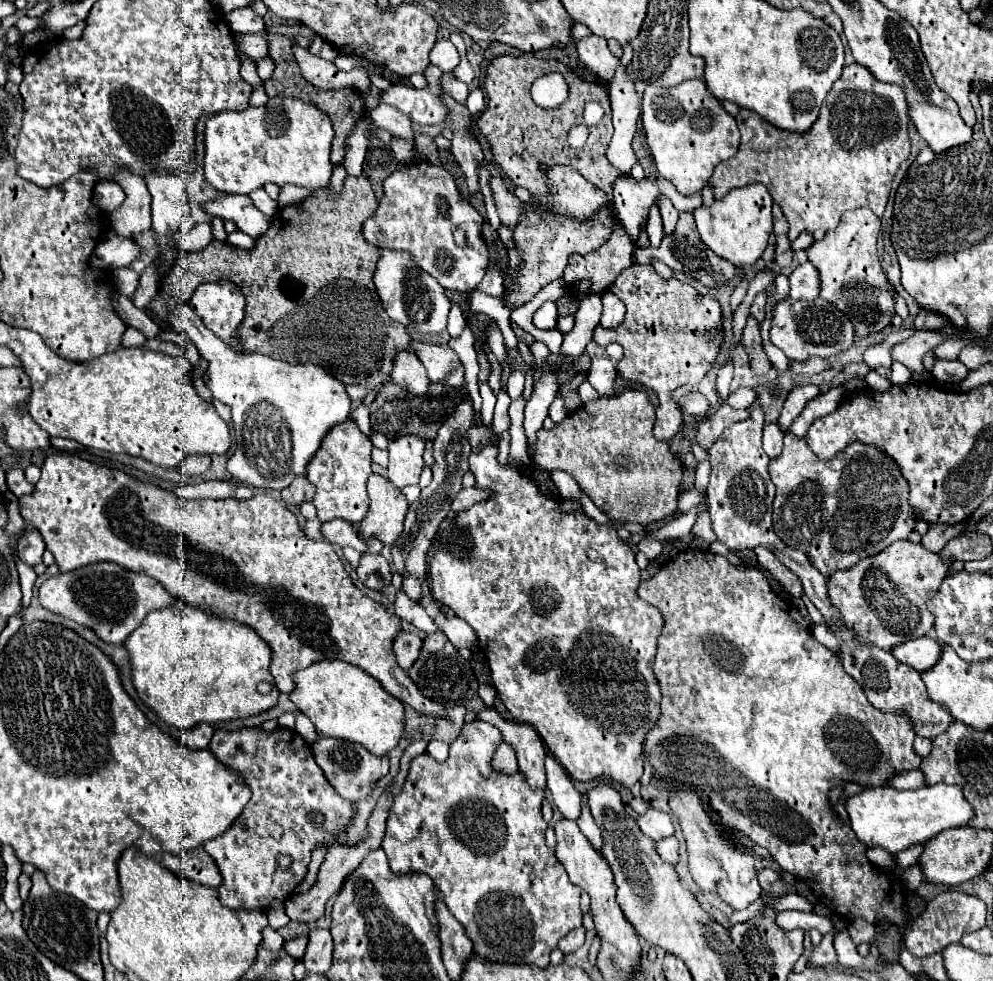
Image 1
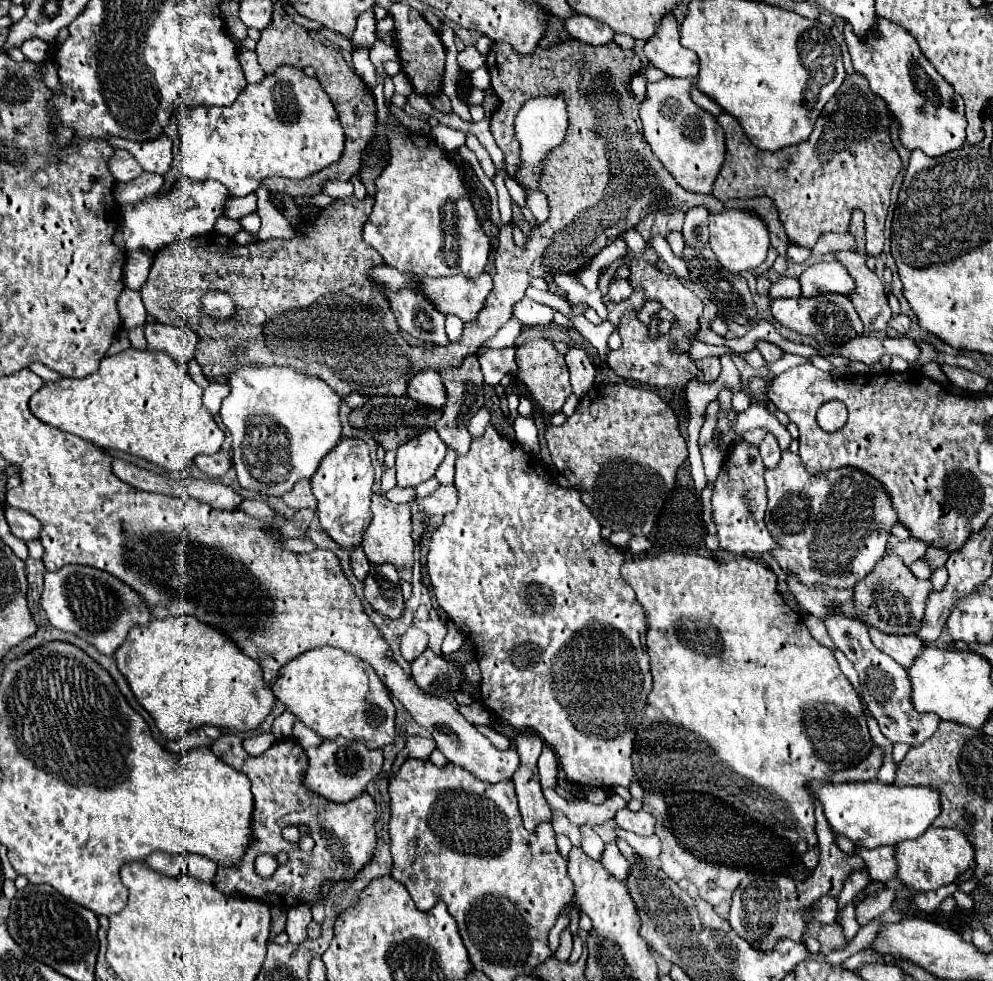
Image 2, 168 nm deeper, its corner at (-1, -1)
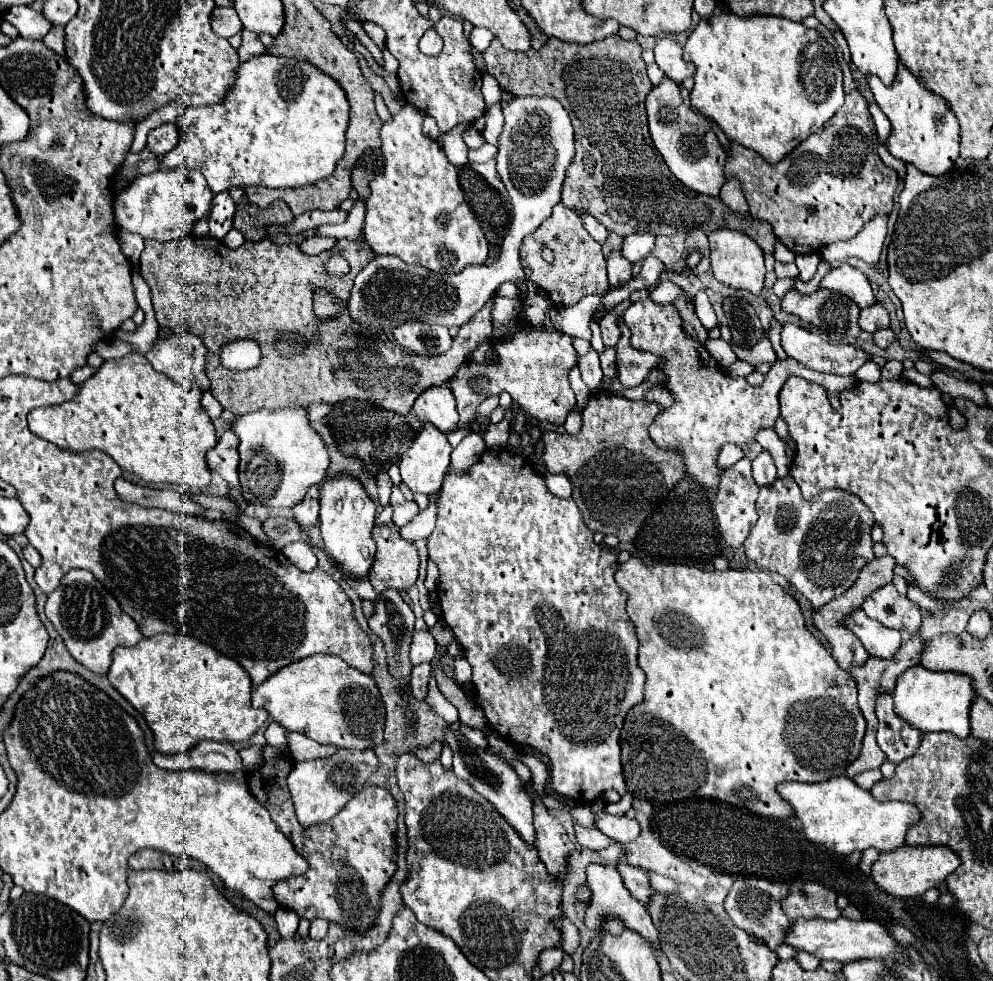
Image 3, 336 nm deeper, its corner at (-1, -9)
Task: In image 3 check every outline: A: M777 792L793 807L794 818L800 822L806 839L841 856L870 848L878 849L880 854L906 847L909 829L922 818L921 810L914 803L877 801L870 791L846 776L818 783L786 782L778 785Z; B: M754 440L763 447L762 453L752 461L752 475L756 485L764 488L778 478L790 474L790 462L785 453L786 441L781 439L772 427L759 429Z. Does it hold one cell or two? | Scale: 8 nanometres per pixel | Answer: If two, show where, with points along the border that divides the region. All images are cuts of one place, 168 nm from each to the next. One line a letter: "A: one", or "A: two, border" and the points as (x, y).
A: one
B: two, border (764, 450), (769, 453), (773, 460), (778, 477)

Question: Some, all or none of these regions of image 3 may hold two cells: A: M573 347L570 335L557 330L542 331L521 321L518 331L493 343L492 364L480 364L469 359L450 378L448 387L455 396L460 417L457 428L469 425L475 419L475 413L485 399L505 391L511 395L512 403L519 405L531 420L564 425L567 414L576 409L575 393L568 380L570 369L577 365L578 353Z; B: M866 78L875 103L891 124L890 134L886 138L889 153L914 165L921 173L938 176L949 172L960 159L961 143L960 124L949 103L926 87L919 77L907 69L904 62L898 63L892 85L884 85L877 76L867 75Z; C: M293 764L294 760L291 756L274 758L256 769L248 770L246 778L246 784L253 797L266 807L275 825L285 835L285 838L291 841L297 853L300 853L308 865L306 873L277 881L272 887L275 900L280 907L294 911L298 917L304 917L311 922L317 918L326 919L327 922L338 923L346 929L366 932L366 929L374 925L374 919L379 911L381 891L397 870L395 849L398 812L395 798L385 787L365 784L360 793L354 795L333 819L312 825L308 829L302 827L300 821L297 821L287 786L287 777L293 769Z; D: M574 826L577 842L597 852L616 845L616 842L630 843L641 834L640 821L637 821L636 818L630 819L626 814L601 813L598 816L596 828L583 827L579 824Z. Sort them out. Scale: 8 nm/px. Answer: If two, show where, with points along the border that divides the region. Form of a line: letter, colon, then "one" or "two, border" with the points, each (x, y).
A: one
B: one
C: one
D: two, border (595, 828), (598, 828), (615, 842)

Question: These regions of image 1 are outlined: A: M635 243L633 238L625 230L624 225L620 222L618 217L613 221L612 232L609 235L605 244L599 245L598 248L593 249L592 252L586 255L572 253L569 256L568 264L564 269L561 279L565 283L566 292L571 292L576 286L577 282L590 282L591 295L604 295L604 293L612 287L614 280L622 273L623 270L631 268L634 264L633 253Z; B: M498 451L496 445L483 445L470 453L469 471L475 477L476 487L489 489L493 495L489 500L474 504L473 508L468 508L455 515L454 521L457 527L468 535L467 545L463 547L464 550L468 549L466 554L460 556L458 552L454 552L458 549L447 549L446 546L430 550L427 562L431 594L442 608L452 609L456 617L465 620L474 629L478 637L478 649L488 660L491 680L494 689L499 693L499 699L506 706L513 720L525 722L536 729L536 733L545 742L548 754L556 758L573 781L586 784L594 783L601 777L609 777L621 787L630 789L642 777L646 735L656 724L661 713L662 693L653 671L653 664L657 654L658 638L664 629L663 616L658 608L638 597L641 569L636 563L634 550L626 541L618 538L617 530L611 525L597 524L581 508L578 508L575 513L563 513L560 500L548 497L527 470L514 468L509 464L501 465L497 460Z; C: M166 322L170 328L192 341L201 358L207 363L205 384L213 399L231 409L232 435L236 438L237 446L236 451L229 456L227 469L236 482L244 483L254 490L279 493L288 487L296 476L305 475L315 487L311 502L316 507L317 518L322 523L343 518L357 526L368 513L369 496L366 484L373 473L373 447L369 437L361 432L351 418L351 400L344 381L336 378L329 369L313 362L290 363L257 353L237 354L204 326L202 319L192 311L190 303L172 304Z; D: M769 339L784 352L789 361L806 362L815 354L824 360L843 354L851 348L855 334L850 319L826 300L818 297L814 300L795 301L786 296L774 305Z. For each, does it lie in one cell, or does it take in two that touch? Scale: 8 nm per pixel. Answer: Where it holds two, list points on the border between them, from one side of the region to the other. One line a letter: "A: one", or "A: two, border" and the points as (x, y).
A: one
B: one
C: two, border (351, 418), (336, 423), (323, 436), (317, 450), (305, 466), (305, 474)
D: one

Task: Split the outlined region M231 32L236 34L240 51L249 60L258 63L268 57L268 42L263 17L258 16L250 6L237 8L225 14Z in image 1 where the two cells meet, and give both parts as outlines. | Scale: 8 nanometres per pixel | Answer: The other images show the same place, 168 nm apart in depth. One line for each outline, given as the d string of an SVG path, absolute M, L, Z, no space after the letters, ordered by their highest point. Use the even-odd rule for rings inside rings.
M250 6L237 8L225 14L231 32L238 36L247 33L266 33L263 17L258 16Z
M247 33L236 36L236 41L240 51L242 51L249 60L258 63L268 57L268 42L266 33Z

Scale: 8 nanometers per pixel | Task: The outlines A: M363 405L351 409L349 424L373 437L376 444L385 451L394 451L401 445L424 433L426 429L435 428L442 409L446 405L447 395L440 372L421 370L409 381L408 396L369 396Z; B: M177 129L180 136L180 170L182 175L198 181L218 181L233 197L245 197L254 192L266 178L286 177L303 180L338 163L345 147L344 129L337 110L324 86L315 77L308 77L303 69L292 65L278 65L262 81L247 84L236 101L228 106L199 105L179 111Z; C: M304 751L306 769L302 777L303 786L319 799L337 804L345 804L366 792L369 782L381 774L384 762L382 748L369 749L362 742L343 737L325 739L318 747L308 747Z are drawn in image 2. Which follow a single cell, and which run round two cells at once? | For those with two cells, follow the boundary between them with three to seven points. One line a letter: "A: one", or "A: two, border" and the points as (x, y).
A: two, border (408, 396), (431, 408), (441, 410)
B: one
C: one

